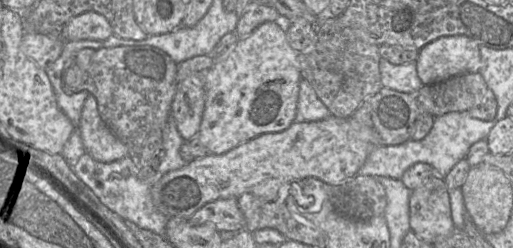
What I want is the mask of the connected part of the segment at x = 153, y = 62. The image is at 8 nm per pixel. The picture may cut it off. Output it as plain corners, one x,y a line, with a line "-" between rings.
149,45
118,46
95,50
87,70
87,78
75,92
88,91
98,103
98,111
104,123
127,147
128,155
137,166
140,180
151,178
165,156
163,131
166,127
177,87
177,64
162,50

